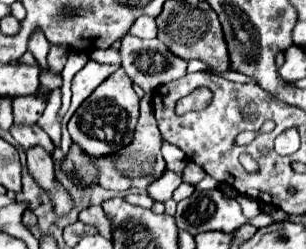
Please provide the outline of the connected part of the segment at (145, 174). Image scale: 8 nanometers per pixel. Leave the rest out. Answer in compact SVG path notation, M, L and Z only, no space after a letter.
M145 95L141 99L141 117L135 127L133 141L123 147L119 153L109 155L109 157L93 157L87 155L89 161L97 169L97 185L103 189L113 189L113 191L127 191L127 189L147 189L155 179L159 179L165 173L165 159L161 157L161 133L157 129L155 117L153 117L153 107L147 105L151 103L151 95Z

